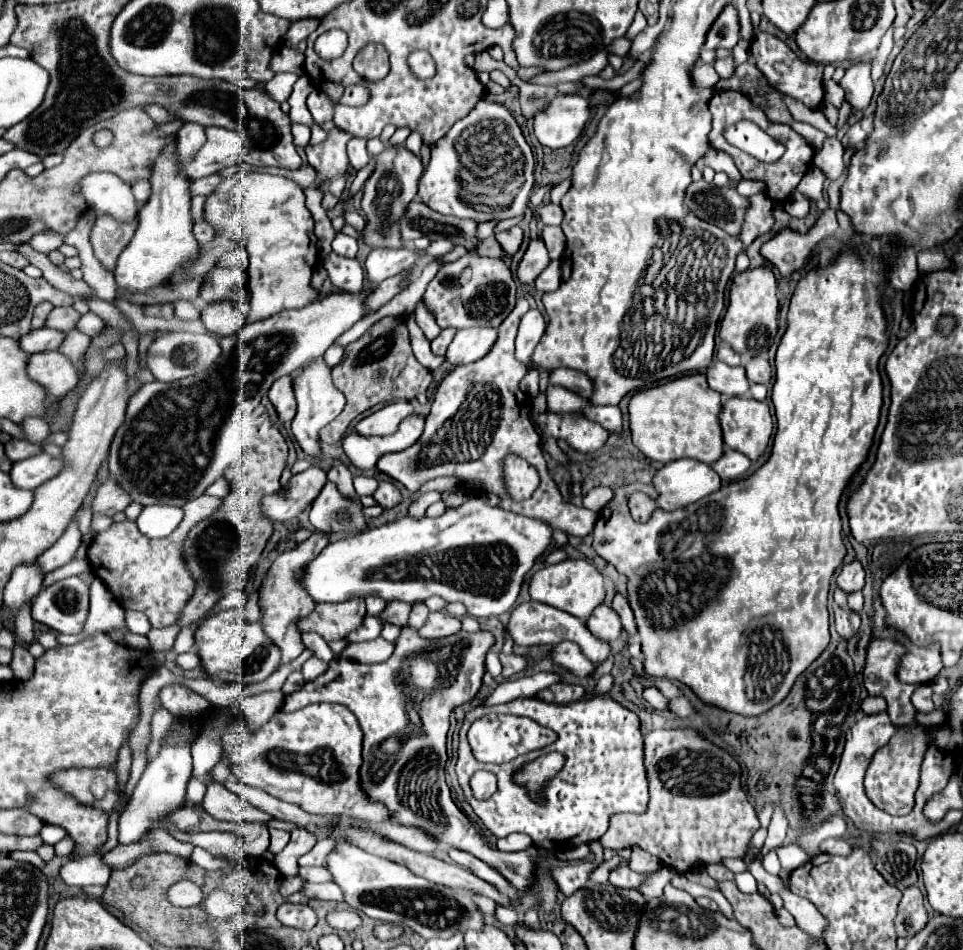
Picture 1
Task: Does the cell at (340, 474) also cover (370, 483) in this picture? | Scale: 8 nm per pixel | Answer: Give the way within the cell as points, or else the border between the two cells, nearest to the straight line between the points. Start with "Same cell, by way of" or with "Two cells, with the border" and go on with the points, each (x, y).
Two cells, with the border (353, 474), (352, 481), (354, 484), (354, 489), (356, 490), (357, 497)

